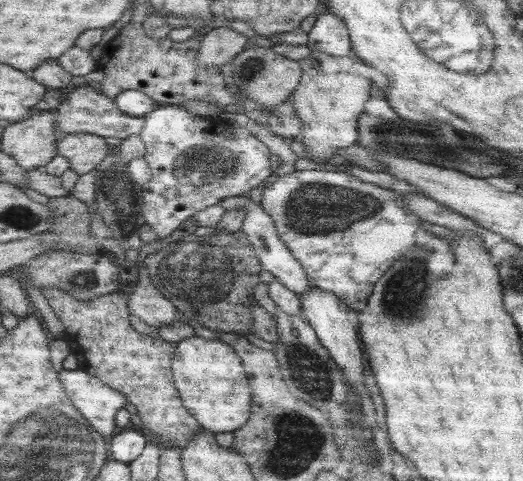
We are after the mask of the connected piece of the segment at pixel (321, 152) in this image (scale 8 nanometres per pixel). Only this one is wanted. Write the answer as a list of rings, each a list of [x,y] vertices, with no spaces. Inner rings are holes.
[[[311,52],[305,60],[299,60],[301,80],[289,98],[293,100],[295,114],[301,120],[297,140],[303,144],[307,160],[315,164],[325,164],[333,154],[341,148],[353,146],[359,138],[357,118],[363,114],[363,108],[373,94],[373,82],[351,70],[355,60],[355,54],[351,52],[343,58],[329,58],[323,52]]]

